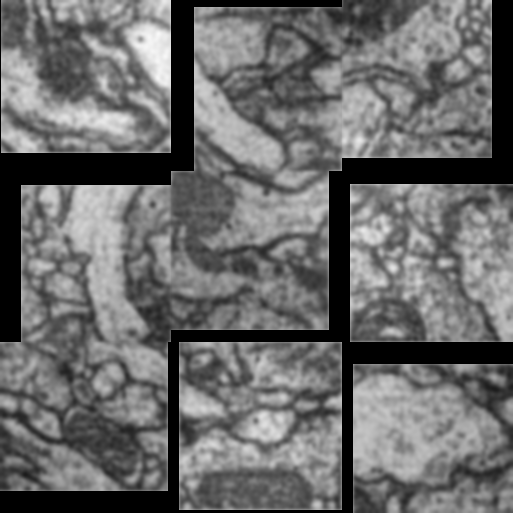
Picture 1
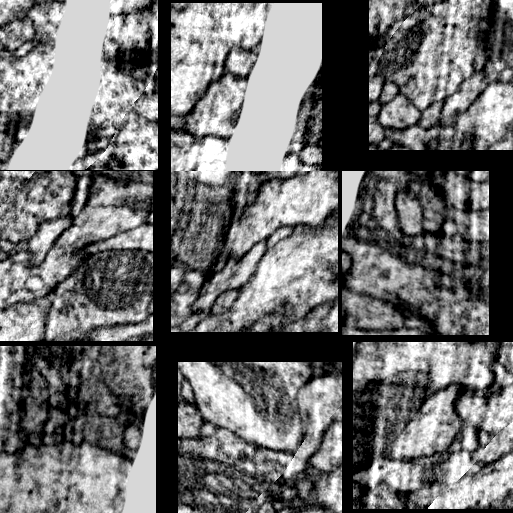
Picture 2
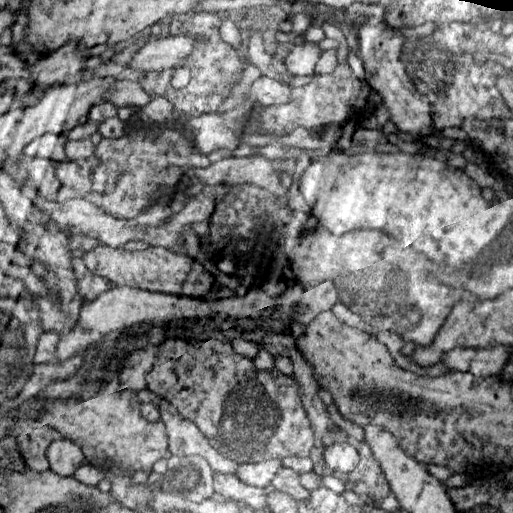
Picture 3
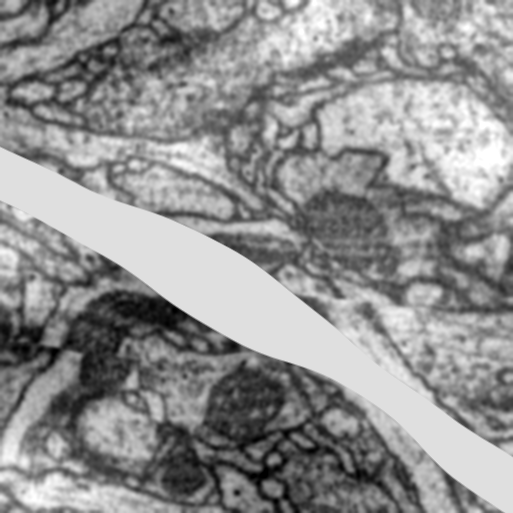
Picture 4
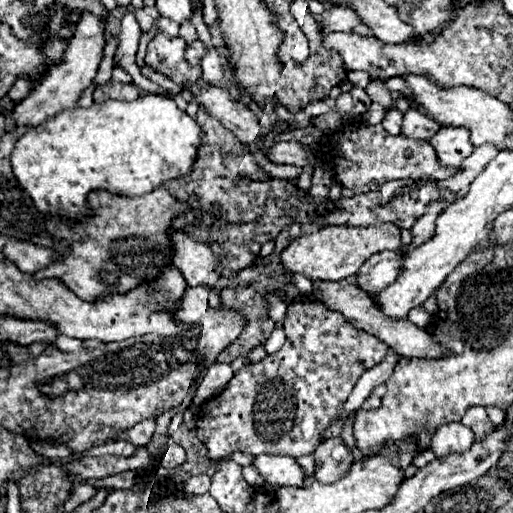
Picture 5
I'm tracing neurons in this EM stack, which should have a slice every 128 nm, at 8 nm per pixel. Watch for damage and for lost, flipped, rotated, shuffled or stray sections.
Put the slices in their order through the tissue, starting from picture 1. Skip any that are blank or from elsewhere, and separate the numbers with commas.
1, 5, 3, 4, 2

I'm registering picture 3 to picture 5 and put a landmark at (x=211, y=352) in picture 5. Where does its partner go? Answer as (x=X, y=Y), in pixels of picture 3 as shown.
(x=305, y=358)

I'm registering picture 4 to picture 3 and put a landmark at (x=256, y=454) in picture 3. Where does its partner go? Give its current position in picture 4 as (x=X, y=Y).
(x=249, y=437)

